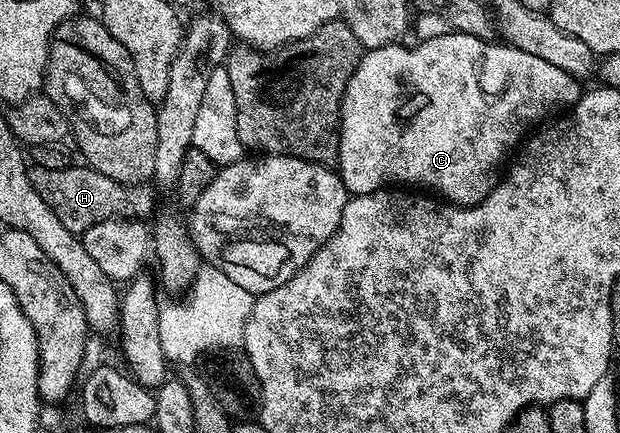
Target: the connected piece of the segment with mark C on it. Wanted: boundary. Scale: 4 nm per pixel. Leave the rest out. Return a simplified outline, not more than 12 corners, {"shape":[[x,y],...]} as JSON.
{"shape":[[450,30],[365,50],[349,196],[478,205],[581,82]]}

